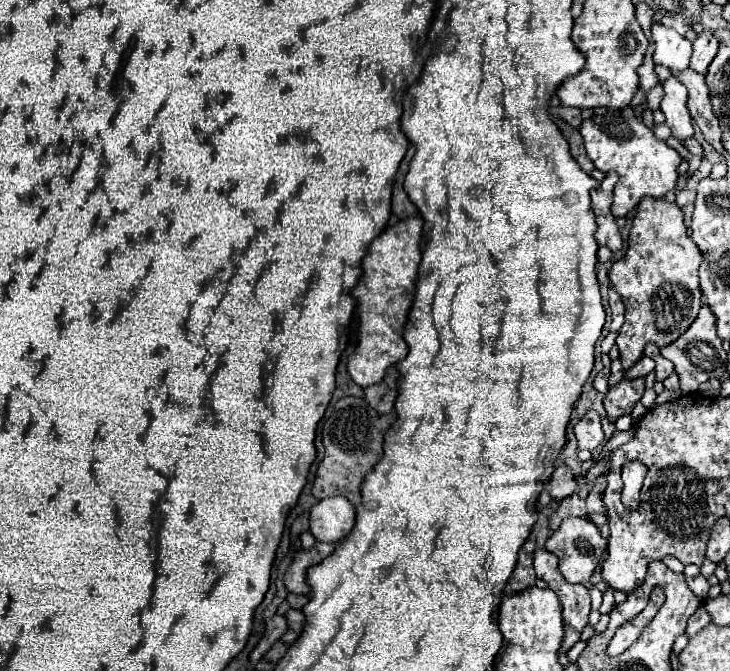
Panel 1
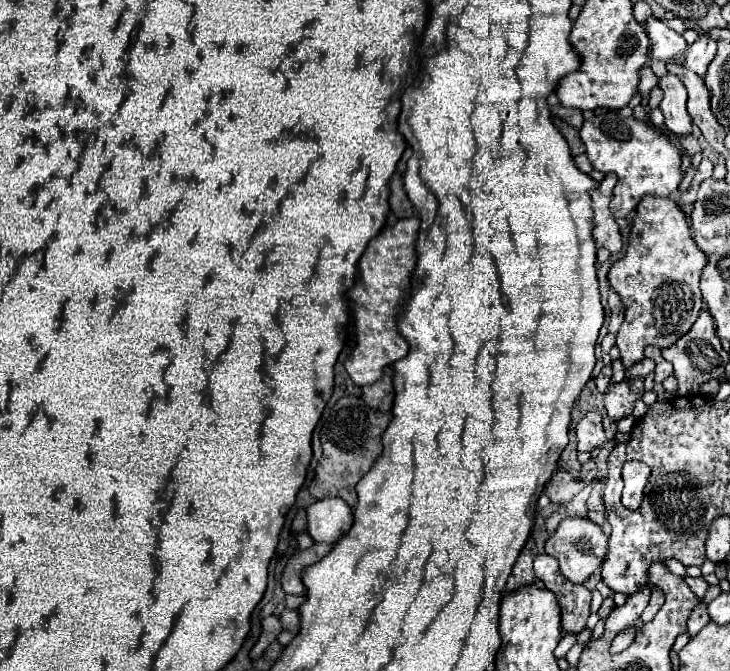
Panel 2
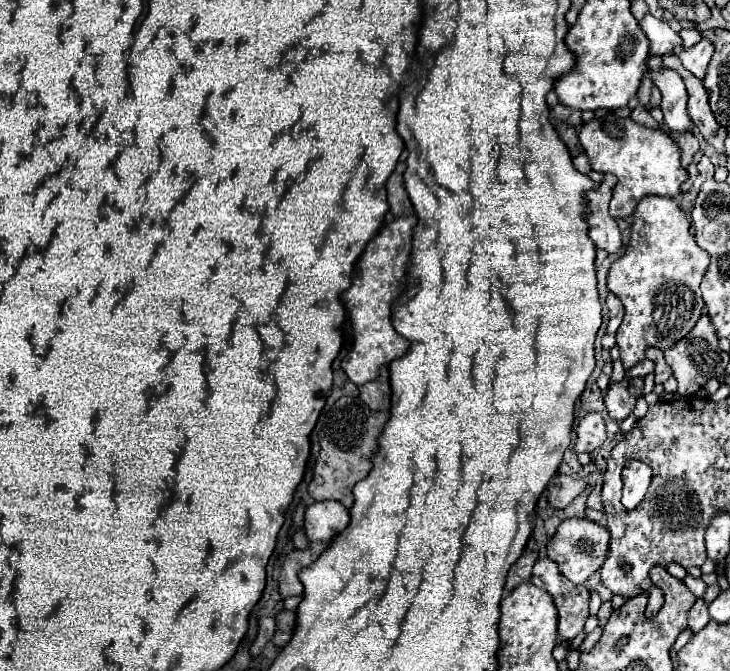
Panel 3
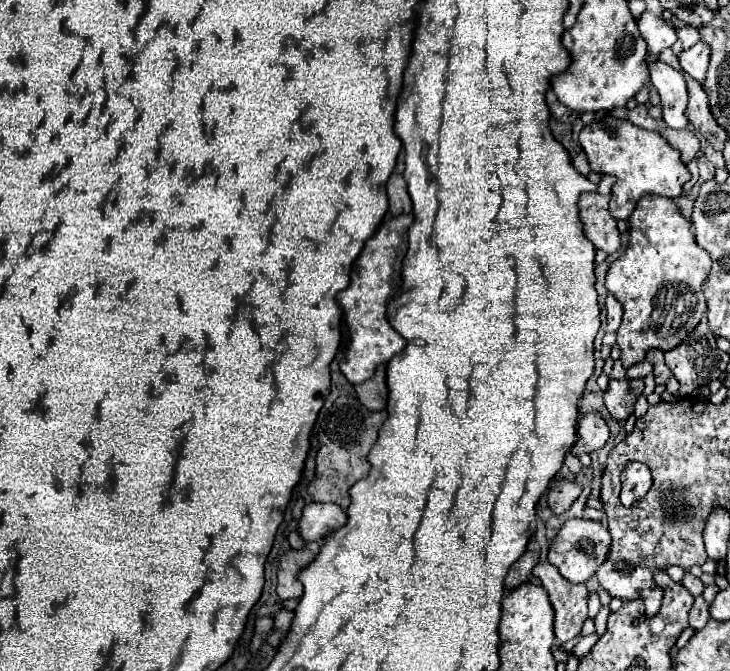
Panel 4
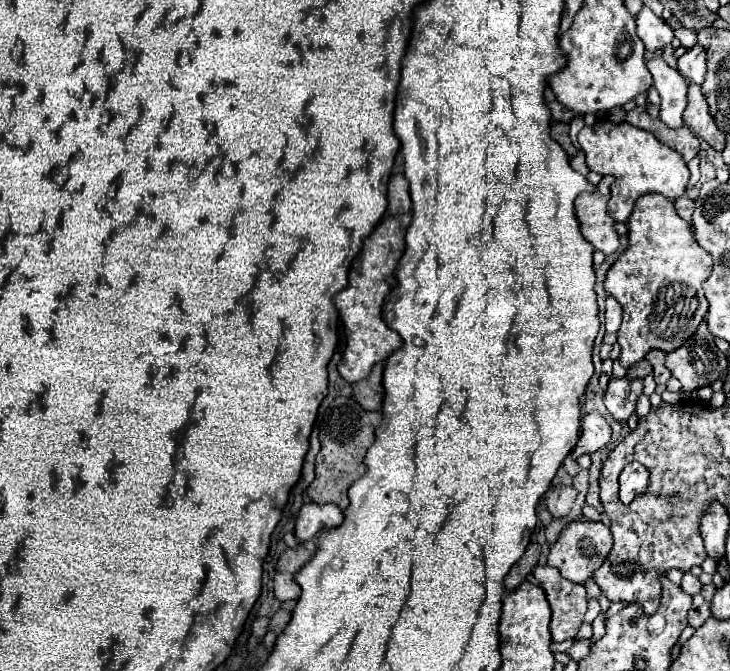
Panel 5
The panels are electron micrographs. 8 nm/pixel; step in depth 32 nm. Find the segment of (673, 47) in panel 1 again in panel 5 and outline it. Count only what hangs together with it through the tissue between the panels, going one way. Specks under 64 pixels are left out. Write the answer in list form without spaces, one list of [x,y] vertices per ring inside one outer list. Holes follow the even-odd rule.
[[[644,6],[638,16],[636,16],[636,32],[640,36],[640,40],[644,42],[646,46],[646,52],[654,54],[656,50],[672,44],[674,40],[674,34],[672,34],[672,28],[662,20],[658,18],[648,6]]]

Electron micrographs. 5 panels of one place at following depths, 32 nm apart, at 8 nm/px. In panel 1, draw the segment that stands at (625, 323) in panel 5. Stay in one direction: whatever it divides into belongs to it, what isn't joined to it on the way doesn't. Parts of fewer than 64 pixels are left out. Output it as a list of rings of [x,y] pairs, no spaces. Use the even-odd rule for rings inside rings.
[[[642,198],[642,202],[636,208],[636,216],[632,220],[628,250],[620,260],[612,264],[608,272],[612,288],[622,296],[622,302],[626,306],[626,320],[618,330],[618,338],[616,338],[616,346],[620,348],[620,362],[626,370],[644,356],[646,344],[652,342],[658,348],[664,348],[674,340],[678,340],[696,320],[698,310],[702,306],[700,300],[702,294],[698,288],[698,268],[702,260],[704,256],[700,248],[688,236],[682,210],[674,202],[666,202],[664,198]]]

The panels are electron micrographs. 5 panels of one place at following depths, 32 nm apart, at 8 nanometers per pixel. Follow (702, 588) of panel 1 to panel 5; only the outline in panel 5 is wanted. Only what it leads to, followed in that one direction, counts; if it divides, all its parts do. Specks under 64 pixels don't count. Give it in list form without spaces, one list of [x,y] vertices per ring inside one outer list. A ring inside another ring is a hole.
[[[686,572],[686,574],[684,574],[684,578],[682,578],[682,584],[680,584],[680,588],[682,588],[686,594],[694,596],[694,594],[698,594],[698,592],[700,592],[700,588],[702,588],[702,582],[700,582],[696,576],[692,576],[690,572]]]

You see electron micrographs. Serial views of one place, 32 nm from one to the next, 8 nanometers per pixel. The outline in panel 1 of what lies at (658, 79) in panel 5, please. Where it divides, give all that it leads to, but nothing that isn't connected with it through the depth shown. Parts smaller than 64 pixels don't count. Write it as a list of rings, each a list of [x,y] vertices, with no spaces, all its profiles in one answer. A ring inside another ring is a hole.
[[[674,76],[664,80],[662,88],[666,94],[664,94],[664,100],[660,104],[660,110],[666,116],[666,126],[672,130],[672,136],[676,136],[680,142],[684,142],[686,138],[694,136],[692,118],[690,118],[690,112],[686,108],[688,92],[686,92],[684,84],[680,84]]]

